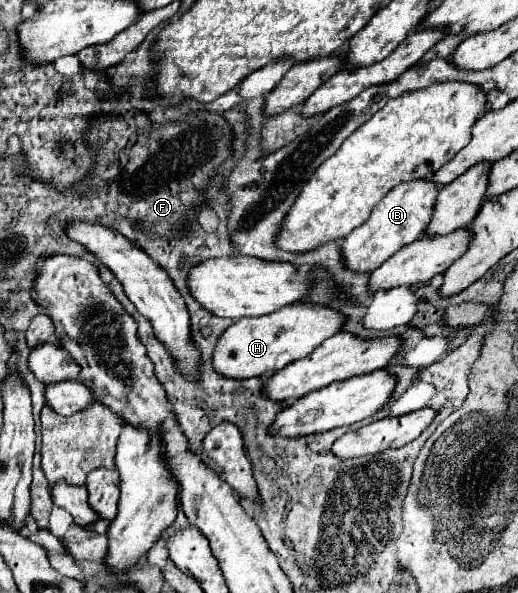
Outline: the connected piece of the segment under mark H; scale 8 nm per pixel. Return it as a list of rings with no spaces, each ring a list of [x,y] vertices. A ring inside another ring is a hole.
[[[296,303],[264,317],[244,317],[234,321],[214,349],[214,367],[232,379],[272,375],[288,363],[310,355],[322,341],[344,329],[346,315],[318,303]]]

